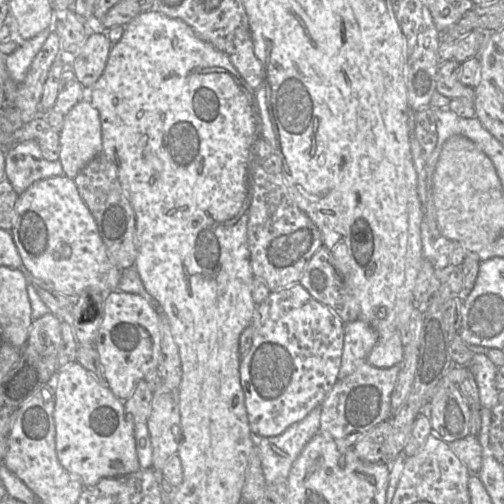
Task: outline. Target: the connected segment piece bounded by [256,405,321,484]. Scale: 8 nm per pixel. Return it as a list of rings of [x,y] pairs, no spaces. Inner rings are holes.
[[[321,405],[278,436],[256,437],[266,484],[287,482],[295,460],[319,432],[320,416]]]

